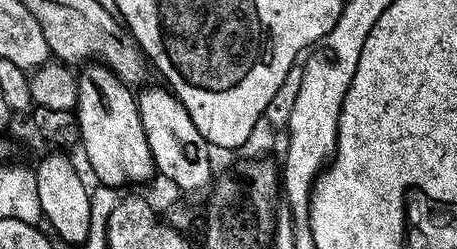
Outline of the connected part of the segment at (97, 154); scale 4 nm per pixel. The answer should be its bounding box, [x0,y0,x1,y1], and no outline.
[78,76,156,188]

